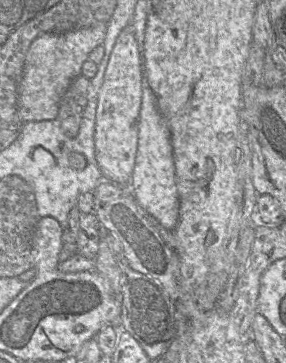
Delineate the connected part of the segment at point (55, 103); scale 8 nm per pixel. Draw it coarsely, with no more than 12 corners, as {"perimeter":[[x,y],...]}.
{"perimeter":[[107,23],[33,40],[18,84],[23,123],[57,119]]}

